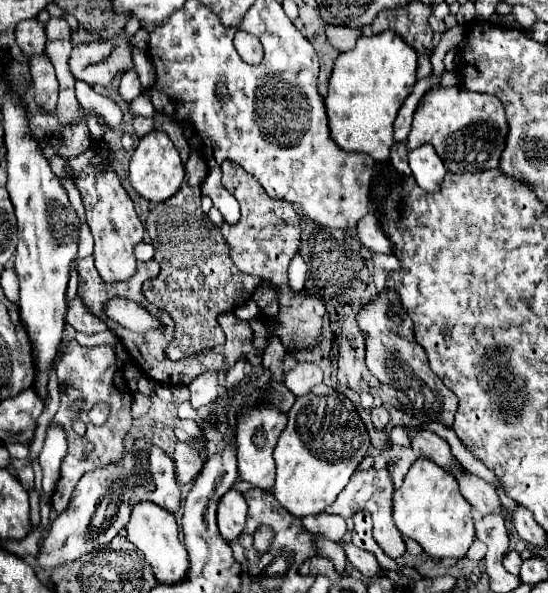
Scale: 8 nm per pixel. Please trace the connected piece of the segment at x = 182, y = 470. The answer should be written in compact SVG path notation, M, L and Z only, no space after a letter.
M178 443L178 451L174 455L176 461L176 477L182 485L190 483L204 465L204 451L198 451L192 443Z

